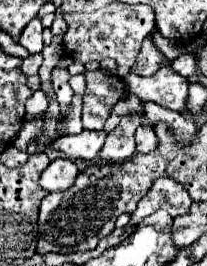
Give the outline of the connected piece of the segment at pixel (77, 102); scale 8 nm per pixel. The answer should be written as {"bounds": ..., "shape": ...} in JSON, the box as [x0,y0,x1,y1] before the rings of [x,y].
{"bounds":[58,95,82,133],"shape":[[[74,95],[70,111],[66,111],[66,119],[58,119],[58,129],[66,129],[66,133],[80,133],[82,131],[80,111],[82,111],[82,95]]]}

